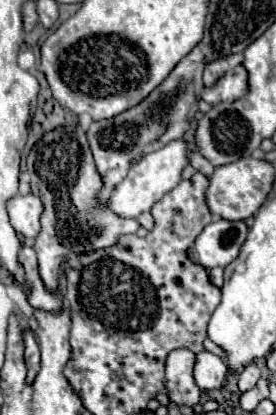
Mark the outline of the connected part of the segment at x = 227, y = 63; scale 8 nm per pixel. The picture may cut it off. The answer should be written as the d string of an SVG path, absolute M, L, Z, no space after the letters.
M231 54L227 58L221 58L221 60L215 60L211 64L207 64L205 68L205 74L203 74L203 80L205 80L205 86L211 88L227 70L239 66L243 62L243 54Z

